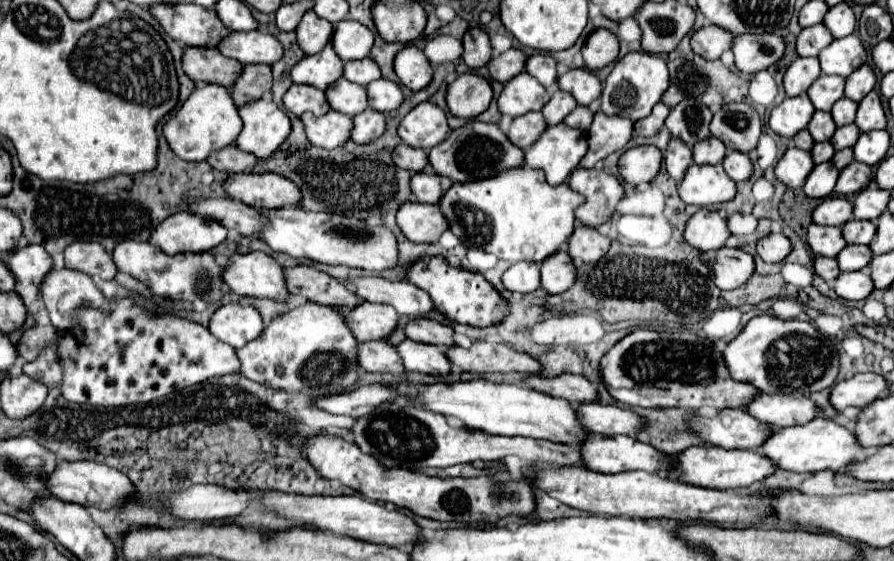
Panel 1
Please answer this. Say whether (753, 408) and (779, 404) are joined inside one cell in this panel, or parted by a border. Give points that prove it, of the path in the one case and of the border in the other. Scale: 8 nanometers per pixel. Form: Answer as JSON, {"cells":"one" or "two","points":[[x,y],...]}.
{"cells":"one","points":[[766,409]]}

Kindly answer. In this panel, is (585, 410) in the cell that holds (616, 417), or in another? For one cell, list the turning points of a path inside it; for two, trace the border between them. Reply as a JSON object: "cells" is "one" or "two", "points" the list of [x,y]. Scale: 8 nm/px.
{"cells":"one","points":[[601,414]]}

